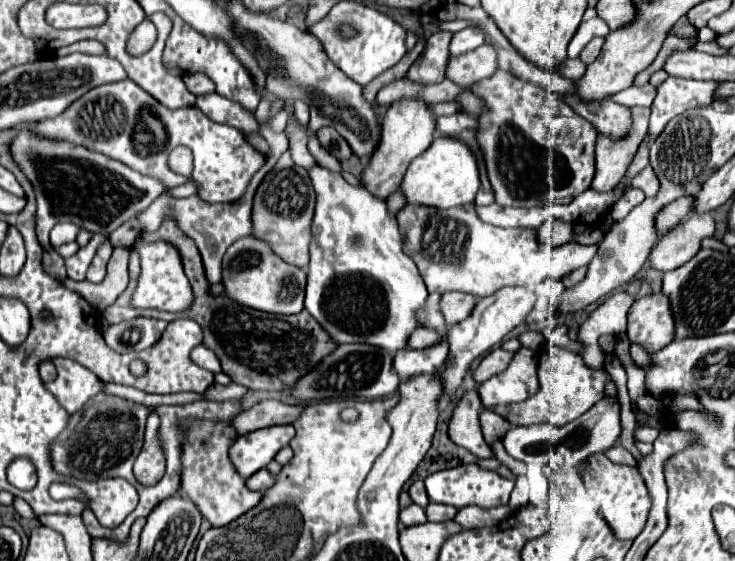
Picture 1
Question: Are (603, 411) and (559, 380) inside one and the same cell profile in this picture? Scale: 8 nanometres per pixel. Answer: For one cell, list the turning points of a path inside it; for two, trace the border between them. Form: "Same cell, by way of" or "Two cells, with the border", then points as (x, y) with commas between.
Two cells, with the border (511, 427), (543, 423), (562, 427), (585, 414), (592, 406), (596, 405), (596, 402), (605, 397)

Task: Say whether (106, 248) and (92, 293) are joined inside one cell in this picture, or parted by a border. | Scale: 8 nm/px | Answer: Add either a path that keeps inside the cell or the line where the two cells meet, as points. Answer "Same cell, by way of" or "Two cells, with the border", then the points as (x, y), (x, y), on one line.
Two cells, with the border (87, 279), (88, 281), (94, 284), (102, 283), (104, 281), (104, 278), (107, 274), (107, 265), (109, 259), (111, 258), (114, 246)

